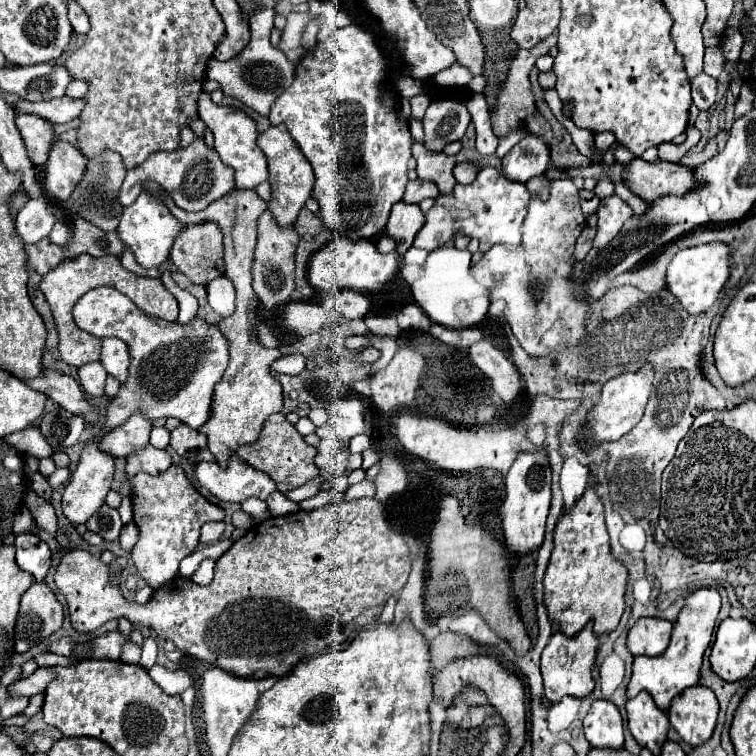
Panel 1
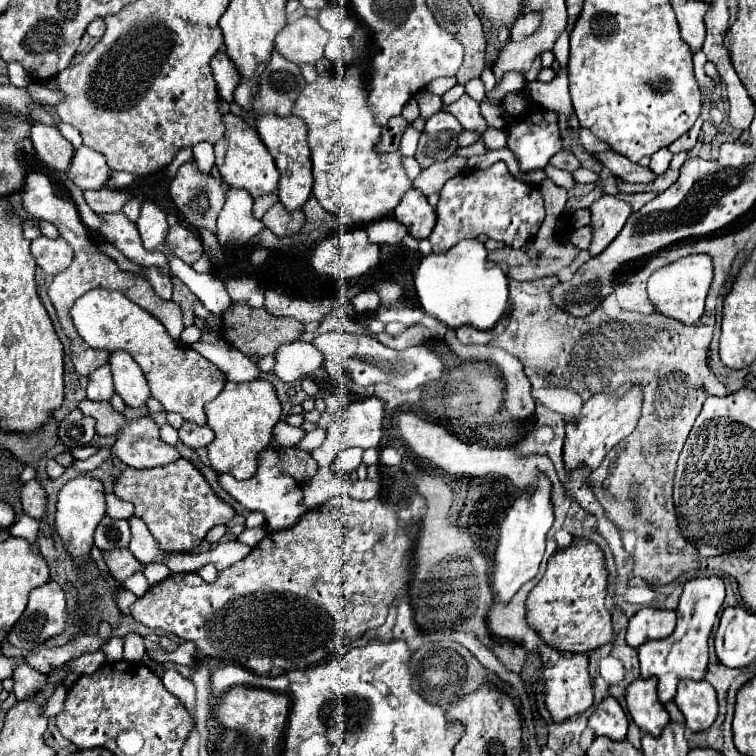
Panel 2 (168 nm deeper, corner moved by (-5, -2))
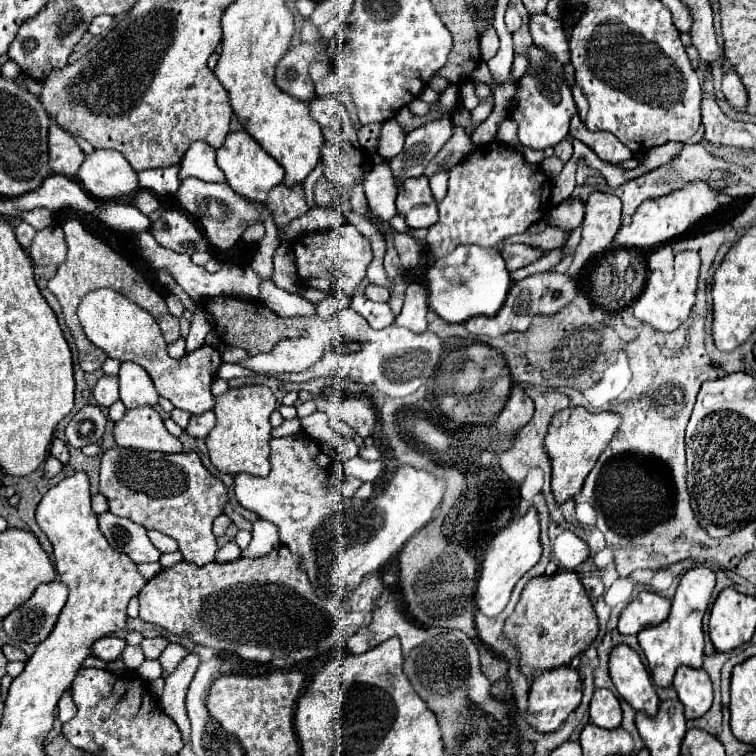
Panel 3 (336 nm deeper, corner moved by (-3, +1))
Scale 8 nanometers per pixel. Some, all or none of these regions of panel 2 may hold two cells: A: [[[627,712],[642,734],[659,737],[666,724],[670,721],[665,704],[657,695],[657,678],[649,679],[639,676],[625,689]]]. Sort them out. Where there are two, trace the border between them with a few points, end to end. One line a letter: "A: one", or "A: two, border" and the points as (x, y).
A: one

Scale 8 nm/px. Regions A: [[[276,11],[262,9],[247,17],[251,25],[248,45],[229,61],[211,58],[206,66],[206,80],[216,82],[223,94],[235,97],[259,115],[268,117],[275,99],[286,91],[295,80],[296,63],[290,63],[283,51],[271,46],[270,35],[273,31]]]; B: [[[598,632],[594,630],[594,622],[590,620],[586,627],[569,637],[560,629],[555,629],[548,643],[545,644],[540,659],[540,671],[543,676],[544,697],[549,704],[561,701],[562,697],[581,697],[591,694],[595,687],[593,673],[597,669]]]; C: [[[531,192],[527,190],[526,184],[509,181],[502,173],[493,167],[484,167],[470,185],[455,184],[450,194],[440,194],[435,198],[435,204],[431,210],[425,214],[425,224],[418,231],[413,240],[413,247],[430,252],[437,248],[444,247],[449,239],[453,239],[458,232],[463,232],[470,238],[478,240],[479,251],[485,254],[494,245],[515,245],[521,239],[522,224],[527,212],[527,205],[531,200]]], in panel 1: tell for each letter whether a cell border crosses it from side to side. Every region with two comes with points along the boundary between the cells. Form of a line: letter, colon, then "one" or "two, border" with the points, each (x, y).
A: one
B: one
C: one

